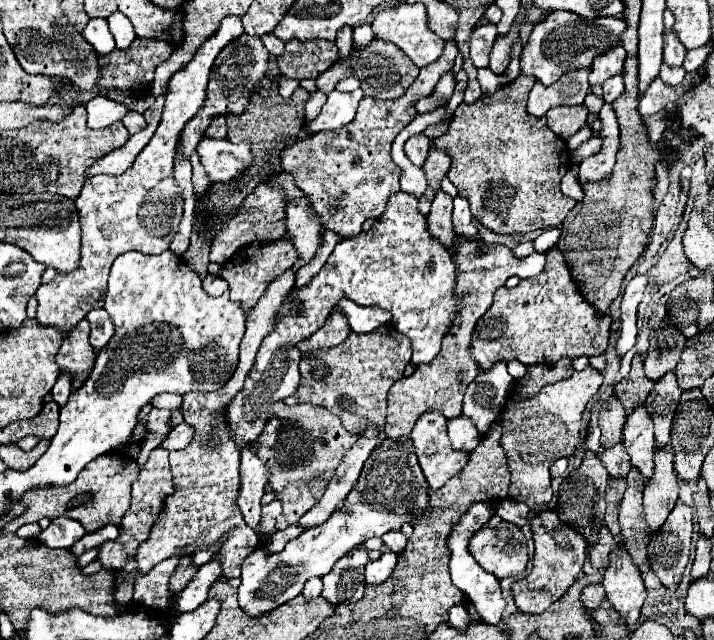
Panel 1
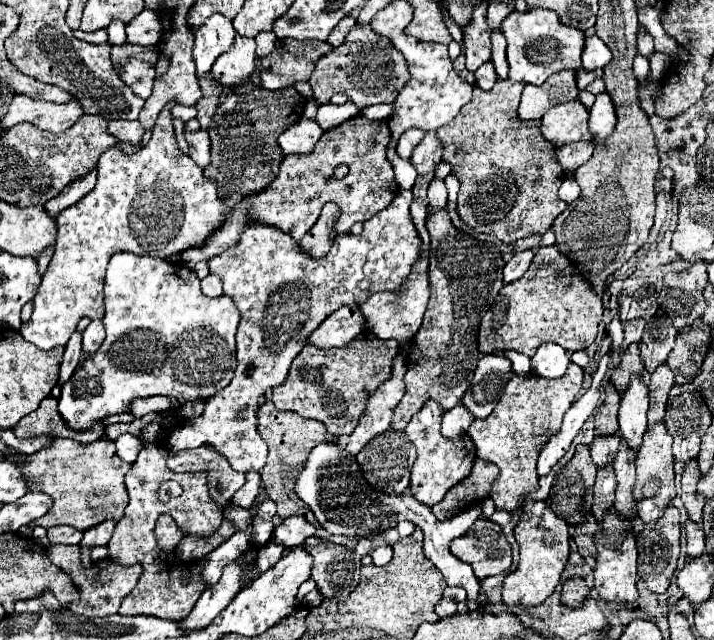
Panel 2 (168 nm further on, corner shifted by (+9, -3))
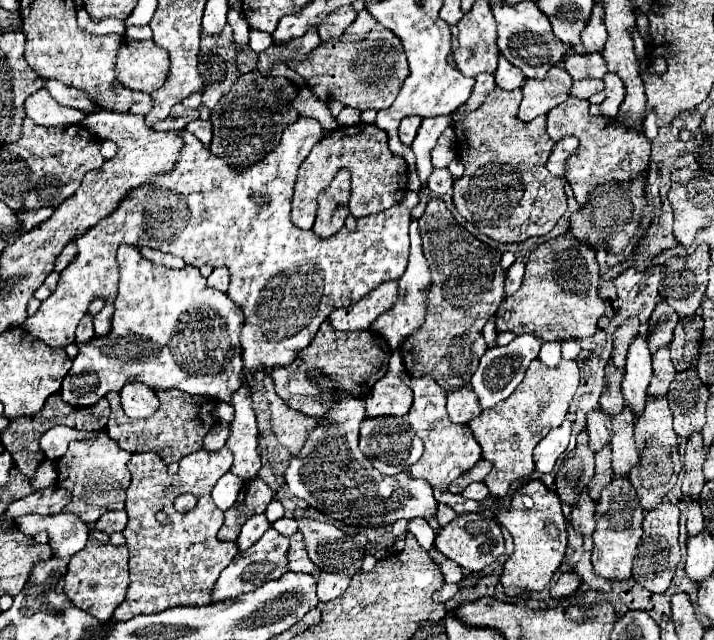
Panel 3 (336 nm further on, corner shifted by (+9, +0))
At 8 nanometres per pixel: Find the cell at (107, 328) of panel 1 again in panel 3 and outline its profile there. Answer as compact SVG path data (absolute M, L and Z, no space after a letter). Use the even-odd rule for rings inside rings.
M106 302L104 308L94 316L94 330L96 330L96 336L106 336L106 334L110 332L112 314L114 314L114 304L112 304L112 302Z

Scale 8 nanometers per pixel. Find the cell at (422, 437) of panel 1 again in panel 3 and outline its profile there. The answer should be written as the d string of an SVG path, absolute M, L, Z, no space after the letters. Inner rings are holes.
M404 374L402 378L408 378L408 386L414 392L414 404L408 412L408 422L412 430L422 438L424 442L424 454L422 458L408 470L412 478L424 478L430 482L430 486L446 490L452 480L456 480L462 472L470 470L482 456L480 446L474 440L468 426L460 426L450 422L446 412L446 390L436 384L432 376L420 376L412 378Z

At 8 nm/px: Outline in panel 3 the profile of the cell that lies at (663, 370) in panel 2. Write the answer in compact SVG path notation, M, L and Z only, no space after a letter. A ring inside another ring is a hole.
M660 348L654 356L652 356L652 366L654 366L654 376L650 380L648 386L648 394L650 396L662 396L668 392L670 382L676 376L676 370L670 362L670 348Z

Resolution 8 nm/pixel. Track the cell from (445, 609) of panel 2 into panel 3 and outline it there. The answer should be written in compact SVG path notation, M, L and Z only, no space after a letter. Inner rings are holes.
M444 584L436 594L434 594L434 602L448 602L454 598L454 594L458 592L458 584Z

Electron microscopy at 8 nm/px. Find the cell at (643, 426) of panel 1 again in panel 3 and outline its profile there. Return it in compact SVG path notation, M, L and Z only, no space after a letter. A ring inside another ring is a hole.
M638 334L626 356L626 376L622 382L624 398L634 414L640 414L646 404L646 390L652 378L652 354L648 350L648 336Z

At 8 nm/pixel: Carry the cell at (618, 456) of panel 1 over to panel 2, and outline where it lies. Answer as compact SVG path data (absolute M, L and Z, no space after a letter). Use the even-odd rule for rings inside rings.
M610 435L610 437L596 437L590 445L590 457L596 467L606 467L614 463L614 455L618 453L620 447L620 437Z

